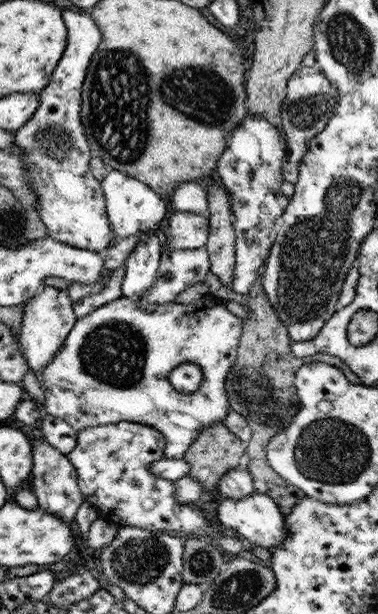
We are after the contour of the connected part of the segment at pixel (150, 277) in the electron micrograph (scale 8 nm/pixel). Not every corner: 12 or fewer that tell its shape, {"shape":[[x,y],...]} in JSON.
{"shape":[[154,232],[125,261],[121,296],[147,294],[162,248]]}

